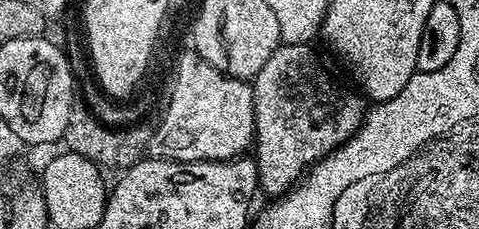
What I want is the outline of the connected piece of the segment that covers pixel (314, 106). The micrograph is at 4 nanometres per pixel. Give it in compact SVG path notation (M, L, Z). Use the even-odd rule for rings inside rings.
M312 44L278 45L277 50L263 63L263 71L252 78L253 86L253 143L252 156L257 162L257 184L260 192L270 193L277 199L289 192L301 178L312 169L316 161L322 161L340 145L346 145L357 133L357 128L365 122L367 101L360 92L352 93L321 66L319 58L313 54Z

